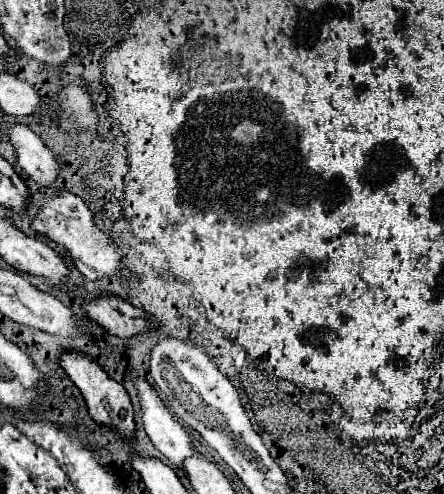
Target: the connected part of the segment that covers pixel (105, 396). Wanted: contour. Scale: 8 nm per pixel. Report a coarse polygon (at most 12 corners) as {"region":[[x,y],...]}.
{"region":[[77,349],[59,365],[79,387],[89,415],[123,435],[135,431],[123,385]]}

